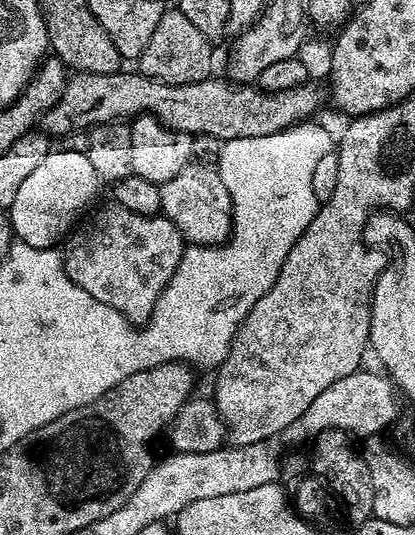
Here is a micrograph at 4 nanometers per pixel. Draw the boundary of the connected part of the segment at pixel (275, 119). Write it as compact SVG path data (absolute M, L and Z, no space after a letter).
M119 71L112 76L101 76L91 72L71 75L67 79L66 89L62 91L60 98L46 111L45 116L41 117L41 127L51 137L57 138L57 136L68 135L73 128L89 130L95 124L107 124L109 120L125 121L127 118L145 114L155 116L161 124L175 128L178 132L191 134L203 132L212 134L212 138L225 142L232 138L260 138L282 132L296 123L309 121L313 117L310 115L321 106L322 96L324 100L323 89L321 92L314 82L307 82L284 92L264 92L257 86L239 86L226 78L223 80L207 78L191 84L165 84L159 80L153 80L151 76L143 76L137 71L126 71Z

